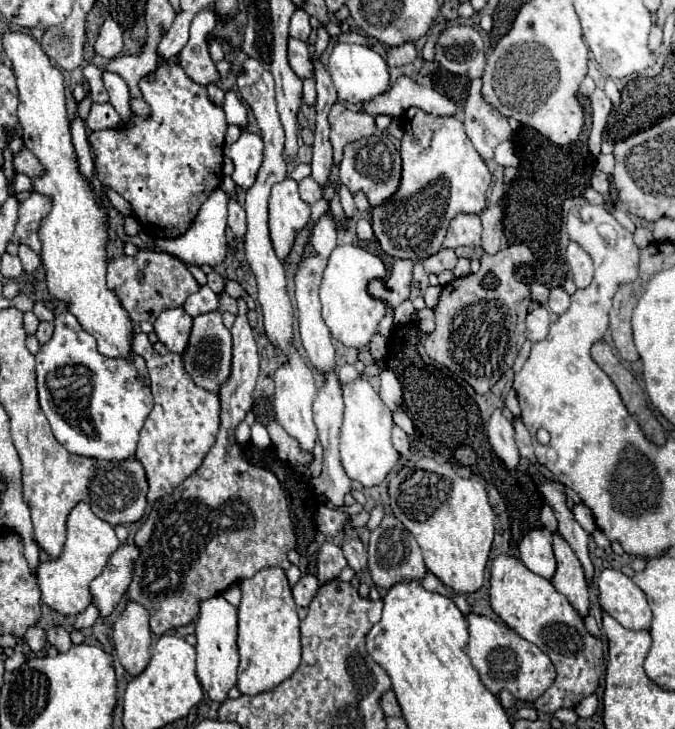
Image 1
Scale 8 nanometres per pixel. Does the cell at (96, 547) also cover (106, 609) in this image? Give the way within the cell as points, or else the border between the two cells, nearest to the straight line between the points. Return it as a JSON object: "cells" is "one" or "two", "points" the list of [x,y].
{"cells":"two","points":[[92,604],[89,585],[93,579],[99,577],[103,572],[109,557],[115,553],[120,544]]}

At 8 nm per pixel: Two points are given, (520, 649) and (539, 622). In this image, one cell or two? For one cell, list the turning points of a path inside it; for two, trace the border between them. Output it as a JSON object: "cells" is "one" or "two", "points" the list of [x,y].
{"cells":"two","points":[[505,624],[509,629],[518,633],[519,637],[530,641],[533,645],[537,645],[549,657]]}

